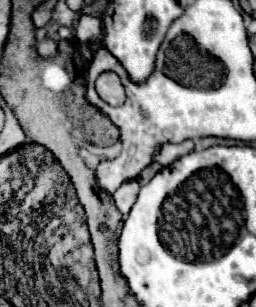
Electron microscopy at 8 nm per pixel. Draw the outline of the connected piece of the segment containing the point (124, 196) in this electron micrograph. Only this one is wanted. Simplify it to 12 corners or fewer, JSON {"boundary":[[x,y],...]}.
{"boundary":[[128,180],[112,194],[122,214],[130,212],[140,184]]}

